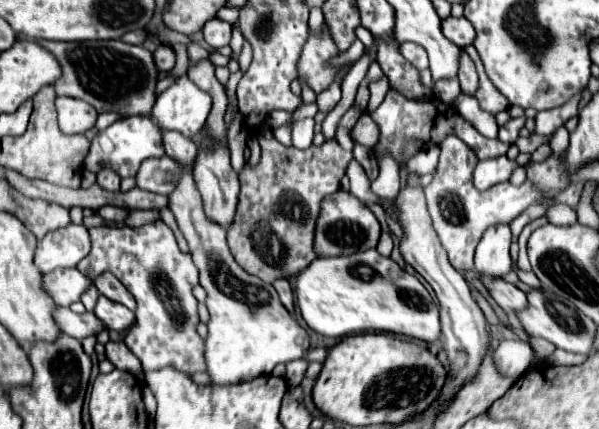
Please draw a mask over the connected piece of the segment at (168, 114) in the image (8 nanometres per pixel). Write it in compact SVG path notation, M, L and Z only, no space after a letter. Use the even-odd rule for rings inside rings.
M182 75L172 87L158 95L152 109L152 119L156 119L162 129L178 131L190 139L204 127L210 105L210 95Z

